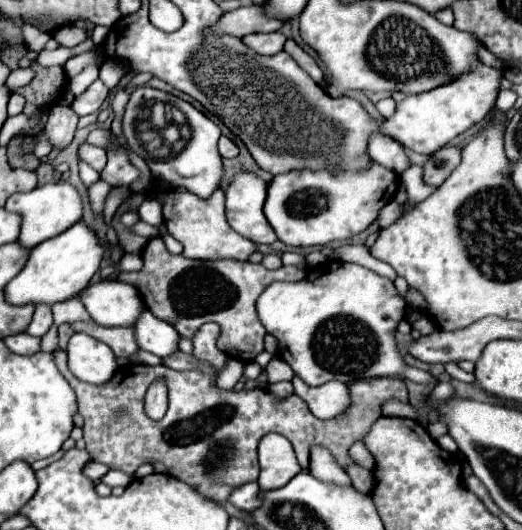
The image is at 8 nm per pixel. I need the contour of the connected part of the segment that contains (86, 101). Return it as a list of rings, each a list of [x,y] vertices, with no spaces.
[[[96,79],[78,99],[72,101],[72,109],[74,109],[78,115],[96,113],[96,111],[102,107],[102,103],[104,103],[106,97],[108,97],[106,85],[104,85],[100,79]]]

